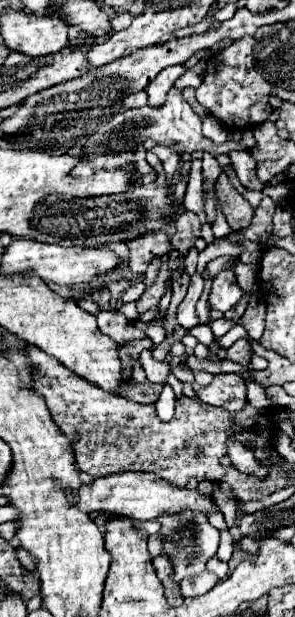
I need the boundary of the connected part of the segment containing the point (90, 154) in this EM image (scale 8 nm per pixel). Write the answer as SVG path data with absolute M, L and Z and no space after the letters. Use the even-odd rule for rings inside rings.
M172 86L168 90L168 96L166 96L166 102L158 108L154 106L142 106L142 108L130 108L130 110L124 110L116 116L112 116L106 124L100 126L100 130L92 136L86 138L86 146L84 146L84 152L80 156L80 162L74 166L74 170L70 172L72 178L90 178L94 176L96 168L128 168L128 166L134 166L134 152L136 152L136 146L138 144L144 144L144 140L152 138L156 144L160 146L168 146L172 148L178 156L182 156L184 152L186 154L192 154L194 150L202 150L202 152L208 152L210 156L218 156L218 154L227 154L232 150L250 150L256 146L256 141L251 130L247 130L243 134L242 139L239 142L226 141L222 145L226 145L226 152L222 152L222 148L219 148L218 144L214 144L212 140L204 138L202 134L202 120L200 116L190 108L190 104L182 98L182 90Z

